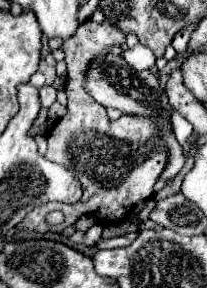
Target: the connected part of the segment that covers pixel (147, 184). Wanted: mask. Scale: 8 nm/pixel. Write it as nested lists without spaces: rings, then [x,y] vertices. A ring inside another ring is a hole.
[[[91,19],[81,23],[77,35],[63,43],[65,63],[67,63],[67,81],[65,81],[67,113],[53,125],[53,129],[49,129],[47,133],[49,147],[45,157],[59,165],[71,167],[73,173],[77,173],[77,179],[81,181],[83,187],[83,197],[77,205],[61,205],[61,203],[39,205],[21,221],[21,225],[17,225],[17,231],[45,233],[49,229],[53,233],[61,233],[63,229],[71,227],[81,215],[91,215],[103,225],[107,225],[109,221],[117,223],[125,219],[125,215],[139,201],[145,201],[153,195],[153,185],[159,179],[161,171],[165,169],[167,161],[167,147],[157,135],[155,125],[143,117],[127,117],[127,115],[119,117],[117,121],[109,121],[105,107],[93,101],[93,97],[85,91],[89,65],[95,59],[105,57],[111,47],[121,43],[125,43],[125,33],[121,33],[117,25],[109,21],[95,23]],[[55,209],[65,213],[65,221],[57,227],[49,227],[45,223],[45,215]]]

